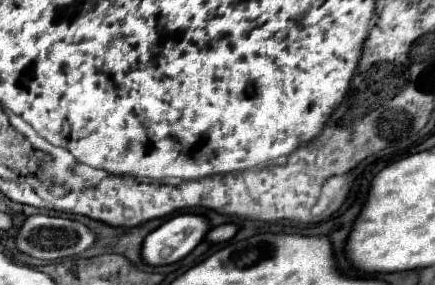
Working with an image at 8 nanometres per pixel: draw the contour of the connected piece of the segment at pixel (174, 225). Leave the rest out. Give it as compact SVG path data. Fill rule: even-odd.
M184 213L168 219L154 229L142 245L144 263L158 267L184 259L200 245L210 231L210 221L204 215Z

